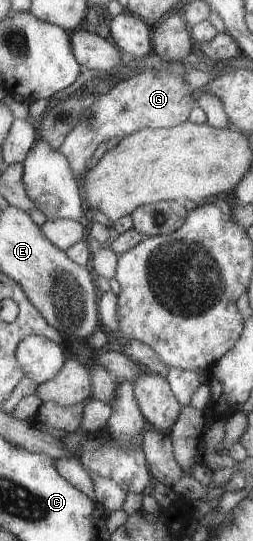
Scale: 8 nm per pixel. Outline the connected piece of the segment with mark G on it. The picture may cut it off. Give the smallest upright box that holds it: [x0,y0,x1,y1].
[58,69,196,180]

